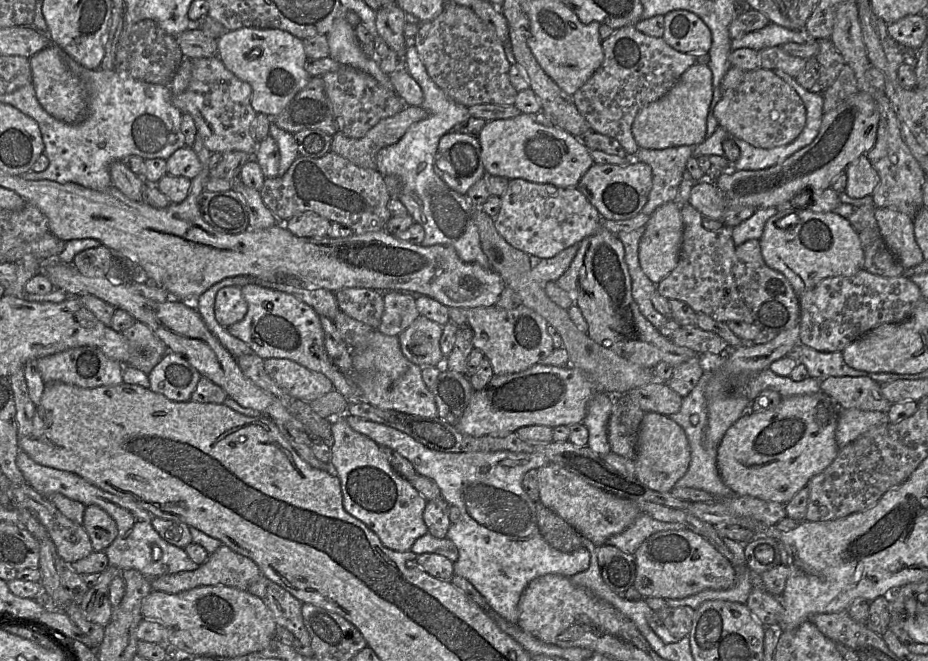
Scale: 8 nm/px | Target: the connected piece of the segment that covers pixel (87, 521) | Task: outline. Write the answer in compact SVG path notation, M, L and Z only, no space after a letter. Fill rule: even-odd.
M97 505L86 506L82 526L89 535L93 551L104 551L117 537L115 520Z

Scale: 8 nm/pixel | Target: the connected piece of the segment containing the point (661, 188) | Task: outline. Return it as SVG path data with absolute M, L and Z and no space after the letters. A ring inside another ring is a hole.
M692 145L675 146L665 149L644 149L638 147L634 154L635 161L648 164L652 170L652 189L648 201L641 212L651 216L659 206L667 202L678 201L680 183L684 178L688 178L686 163L689 157L693 155L695 148Z

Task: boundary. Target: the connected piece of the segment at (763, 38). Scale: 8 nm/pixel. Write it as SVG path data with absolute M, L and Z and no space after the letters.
M769 23L764 28L745 34L741 38L732 40L731 49L742 48L760 51L764 48L781 46L787 43L802 44L811 39L805 30L786 29L774 23Z

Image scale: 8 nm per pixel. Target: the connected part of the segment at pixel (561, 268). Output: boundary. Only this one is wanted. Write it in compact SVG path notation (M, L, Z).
M575 244L548 259L530 255L532 278L543 287L549 281L556 281L569 268L577 251L578 244Z

